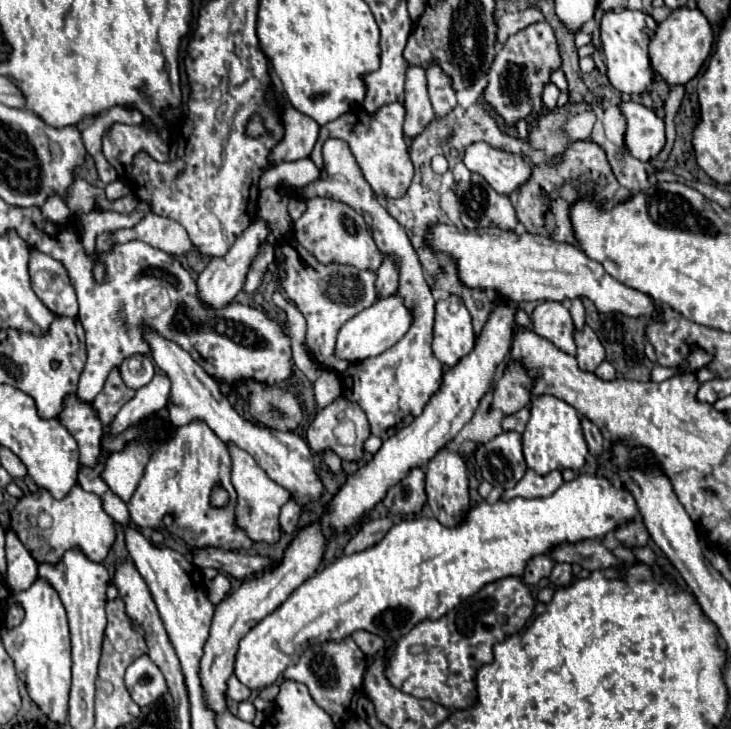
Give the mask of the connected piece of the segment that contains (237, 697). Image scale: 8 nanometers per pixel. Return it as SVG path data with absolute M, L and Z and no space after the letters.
M235 676L229 678L229 682L227 682L227 696L229 696L229 698L233 698L235 702L243 702L243 700L249 698L249 694L251 694L249 688L243 686Z

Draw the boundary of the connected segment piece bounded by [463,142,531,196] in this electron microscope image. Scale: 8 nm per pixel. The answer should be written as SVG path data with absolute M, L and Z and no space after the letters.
M475 142L465 150L463 164L481 174L499 194L511 196L523 182L527 182L531 168L523 164L519 154L511 154L489 146L487 142Z

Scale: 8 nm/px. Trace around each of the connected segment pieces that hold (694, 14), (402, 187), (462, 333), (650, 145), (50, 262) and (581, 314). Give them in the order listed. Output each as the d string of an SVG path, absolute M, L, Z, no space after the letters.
M679 8L669 14L665 22L659 24L657 32L649 42L649 58L653 72L665 80L667 86L687 84L701 70L713 46L713 30L709 20L697 8Z
M387 104L387 106L379 108L379 112L375 116L367 114L363 108L353 108L353 112L347 112L339 120L333 120L331 124L325 124L321 128L317 144L309 158L315 162L317 168L321 168L323 166L321 142L325 142L327 138L345 140L349 144L351 154L355 156L355 162L357 162L363 178L369 182L373 194L377 198L379 196L403 198L413 180L413 162L409 158L409 150L405 144L403 118L405 118L403 104Z
M455 294L437 300L435 304L435 328L433 328L433 352L445 366L455 366L475 346L475 332L471 314L463 300Z
M621 102L627 116L625 146L641 162L655 158L665 146L665 122L651 108L639 102Z
M31 250L29 260L31 288L37 298L57 316L77 316L77 298L63 264L51 256Z
M572 300L571 307L572 308L570 308L569 311L573 319L575 329L583 330L583 326L585 326L585 310L583 310L581 300Z

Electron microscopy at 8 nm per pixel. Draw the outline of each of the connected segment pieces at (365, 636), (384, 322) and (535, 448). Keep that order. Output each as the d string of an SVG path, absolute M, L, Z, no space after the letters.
M353 632L351 638L355 640L355 644L357 644L367 656L375 656L375 654L379 654L379 652L385 648L383 638L379 638L377 634L371 634L371 632Z
M395 292L393 296L379 298L371 308L365 308L357 316L353 316L347 324L343 324L337 336L335 352L339 358L349 360L349 362L361 362L365 358L379 356L387 348L397 344L407 334L411 324L413 324L413 310L405 306L405 298L399 292Z
M549 394L537 396L531 404L531 418L523 432L523 456L527 466L539 474L565 470L565 468L571 468L573 472L577 472L579 468L583 468L587 454L589 454L589 448L581 432L577 410L569 406L565 400L559 400L555 396L549 396Z

